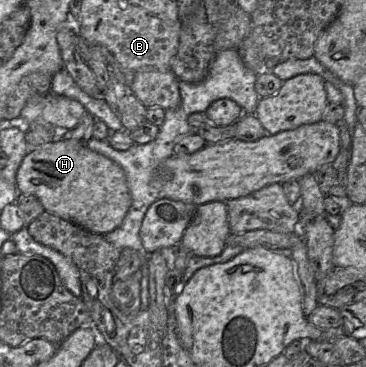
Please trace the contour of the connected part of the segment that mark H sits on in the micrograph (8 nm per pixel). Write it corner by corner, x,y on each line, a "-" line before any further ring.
58,139
31,148
17,170
16,187
20,194
38,198
46,212
99,235
118,228
132,203
123,169
75,140

